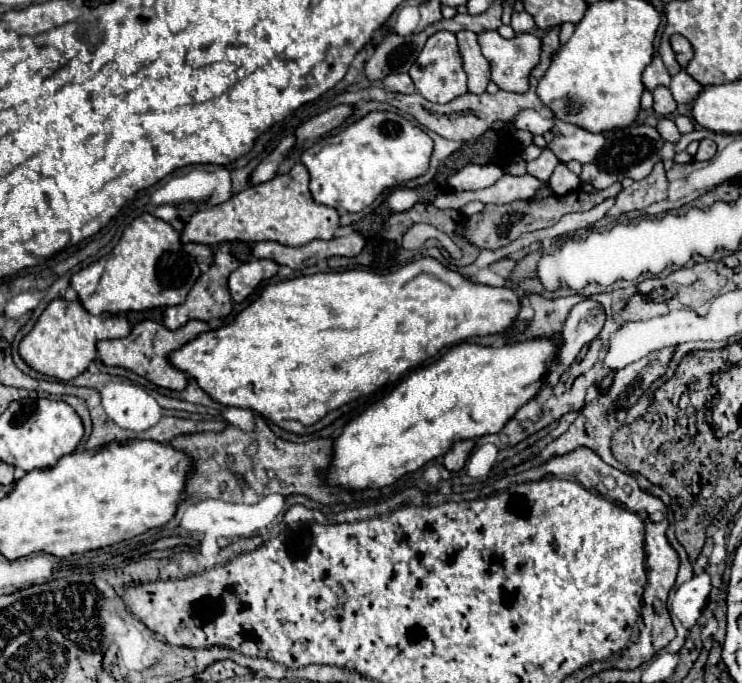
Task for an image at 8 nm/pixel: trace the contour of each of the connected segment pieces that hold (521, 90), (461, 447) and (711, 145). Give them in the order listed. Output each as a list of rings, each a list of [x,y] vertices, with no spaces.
[[[481,32],[479,36],[479,44],[483,50],[483,56],[489,60],[491,64],[491,80],[507,92],[517,92],[517,94],[525,94],[529,90],[529,78],[531,78],[531,70],[539,64],[539,56],[541,56],[541,38],[537,38],[535,34],[517,34],[513,40],[505,40],[501,38],[497,32]]]
[[[461,440],[461,442],[455,442],[455,444],[451,446],[451,450],[445,454],[443,466],[445,466],[449,472],[459,472],[459,470],[463,468],[465,460],[469,458],[473,446],[475,446],[473,440]]]
[[[701,140],[695,160],[711,160],[715,156],[715,152],[717,152],[717,144],[713,140]]]

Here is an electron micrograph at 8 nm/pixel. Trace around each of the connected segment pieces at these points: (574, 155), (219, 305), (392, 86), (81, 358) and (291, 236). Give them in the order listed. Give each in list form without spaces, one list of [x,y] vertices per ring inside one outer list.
[[[581,128],[573,136],[557,136],[551,144],[547,144],[547,148],[551,148],[561,162],[577,160],[581,164],[587,164],[595,160],[595,154],[603,148],[603,144],[603,134],[593,134]]]
[[[217,252],[215,254],[215,262],[213,266],[209,268],[209,272],[201,274],[199,282],[195,282],[195,286],[189,290],[187,294],[187,302],[179,304],[179,306],[173,306],[173,308],[167,308],[165,310],[165,326],[169,330],[179,330],[181,326],[185,326],[189,320],[213,320],[213,318],[225,318],[231,314],[233,310],[233,300],[231,300],[231,292],[229,292],[229,286],[227,286],[227,278],[229,274],[239,266],[237,258],[231,256],[231,254],[223,254],[223,252]]]
[[[389,74],[383,80],[383,84],[389,92],[401,92],[401,94],[413,94],[415,92],[415,86],[413,86],[413,80],[409,74]]]
[[[51,300],[49,306],[39,316],[35,328],[21,340],[19,354],[21,358],[35,368],[37,372],[57,378],[57,380],[73,380],[87,370],[87,366],[97,356],[97,342],[105,338],[125,338],[129,336],[131,326],[125,316],[119,314],[89,314],[79,300]]]
[[[297,162],[289,174],[277,174],[273,180],[249,186],[219,206],[195,212],[181,234],[181,242],[219,244],[229,240],[241,242],[275,240],[285,246],[303,246],[317,238],[331,240],[337,228],[339,228],[337,210],[331,206],[321,206],[313,200],[309,190],[309,172],[301,162]]]

